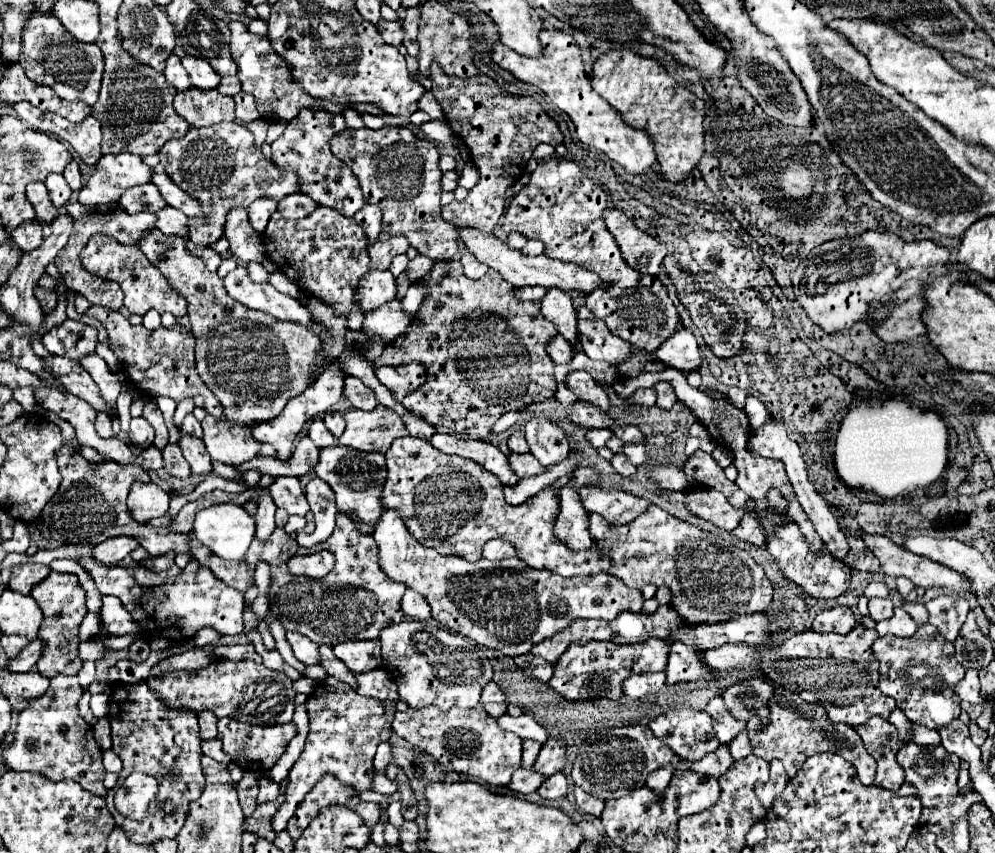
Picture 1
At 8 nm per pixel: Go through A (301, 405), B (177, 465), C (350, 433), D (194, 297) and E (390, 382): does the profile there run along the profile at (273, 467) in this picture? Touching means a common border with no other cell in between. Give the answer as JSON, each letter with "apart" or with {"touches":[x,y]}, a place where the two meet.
{"A":{"touches":[290,455]},"B":"apart","C":"apart","D":{"touches":[246,461]},"E":"apart"}

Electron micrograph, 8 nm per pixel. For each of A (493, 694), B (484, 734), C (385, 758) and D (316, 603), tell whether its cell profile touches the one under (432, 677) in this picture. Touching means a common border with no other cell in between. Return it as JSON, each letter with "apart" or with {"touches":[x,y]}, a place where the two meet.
{"A":{"touches":[482,689]},"B":{"touches":[442,709]},"C":"apart","D":{"touches":[389,626]}}

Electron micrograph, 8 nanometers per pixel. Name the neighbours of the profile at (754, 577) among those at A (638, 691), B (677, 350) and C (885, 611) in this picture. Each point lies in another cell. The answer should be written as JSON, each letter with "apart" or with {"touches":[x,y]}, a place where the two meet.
{"A":"apart","B":"apart","C":"apart"}

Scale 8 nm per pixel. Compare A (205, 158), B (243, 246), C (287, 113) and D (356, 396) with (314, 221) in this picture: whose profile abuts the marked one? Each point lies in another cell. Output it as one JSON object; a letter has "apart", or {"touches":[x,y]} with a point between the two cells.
{"A":{"touches":[289,194]},"B":{"touches":[263,245]},"C":"apart","D":"apart"}

